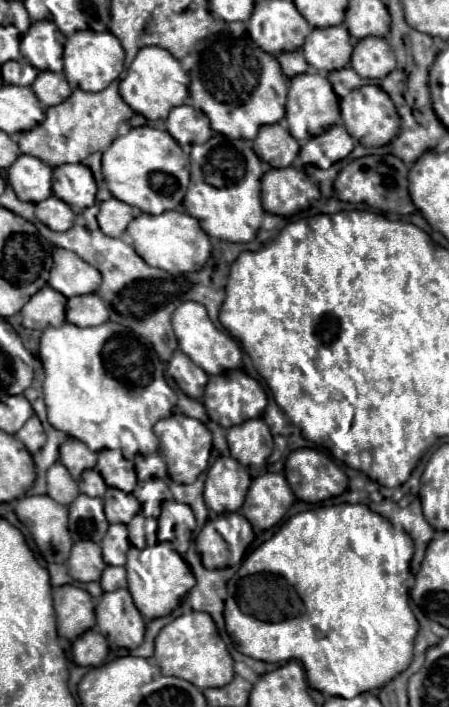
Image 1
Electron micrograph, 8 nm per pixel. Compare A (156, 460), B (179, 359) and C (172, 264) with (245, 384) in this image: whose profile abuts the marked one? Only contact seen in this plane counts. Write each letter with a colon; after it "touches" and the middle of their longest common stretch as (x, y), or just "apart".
A: apart
B: touches (204, 387)
C: apart

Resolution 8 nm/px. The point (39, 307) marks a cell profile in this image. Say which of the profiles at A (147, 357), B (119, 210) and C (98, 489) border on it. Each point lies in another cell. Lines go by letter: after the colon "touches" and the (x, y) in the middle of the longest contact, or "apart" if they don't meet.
A: touches (54, 325)
B: apart
C: apart

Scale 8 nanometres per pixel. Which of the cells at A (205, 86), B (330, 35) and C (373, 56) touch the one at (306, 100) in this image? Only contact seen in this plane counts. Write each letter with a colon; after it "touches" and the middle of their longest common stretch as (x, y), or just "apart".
A: touches (286, 100)
B: touches (320, 71)
C: apart

